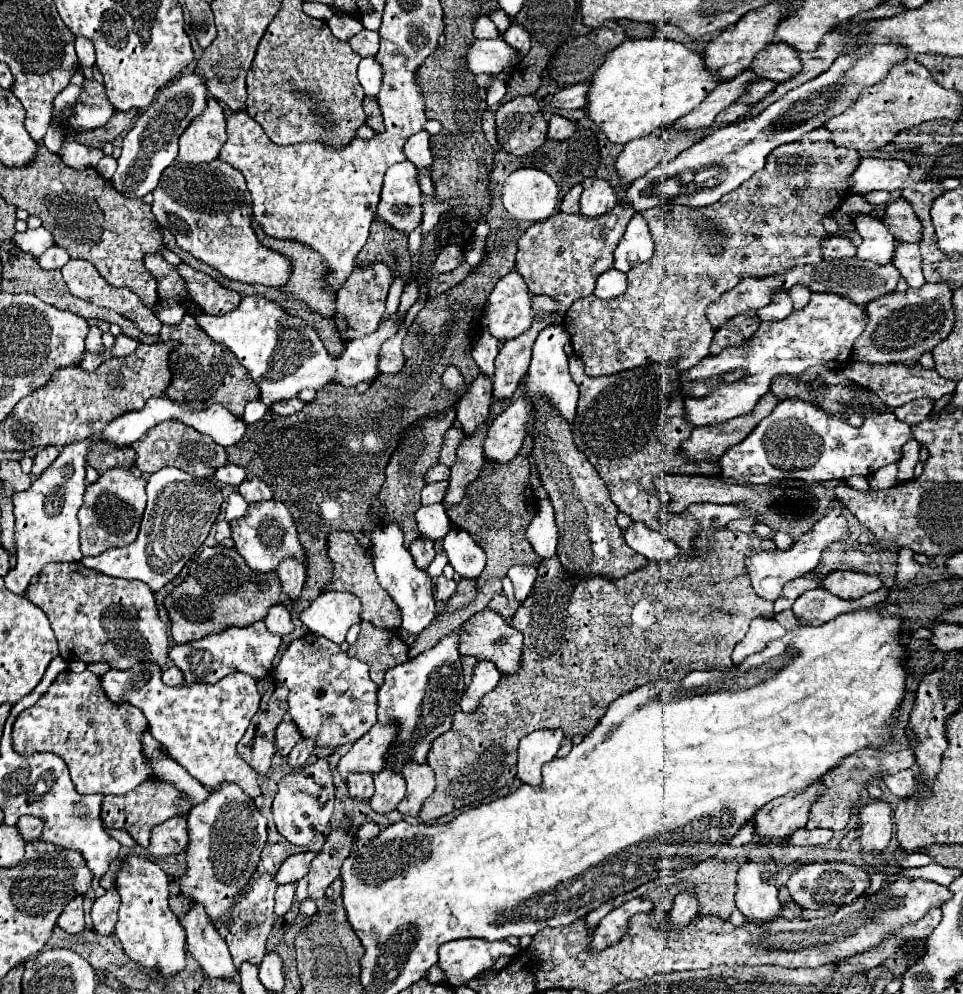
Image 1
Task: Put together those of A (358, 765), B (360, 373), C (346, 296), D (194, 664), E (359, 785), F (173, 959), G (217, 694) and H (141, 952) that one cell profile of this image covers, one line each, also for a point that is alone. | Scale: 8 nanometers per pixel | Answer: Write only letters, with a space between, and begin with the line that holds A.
A
B
C
D
E
F H
G

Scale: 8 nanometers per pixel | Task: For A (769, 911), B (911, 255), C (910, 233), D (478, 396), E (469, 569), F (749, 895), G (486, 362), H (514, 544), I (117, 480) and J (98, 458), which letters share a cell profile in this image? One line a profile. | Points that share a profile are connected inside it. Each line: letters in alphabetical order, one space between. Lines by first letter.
A F
B
C
D
E
G
H
I
J

